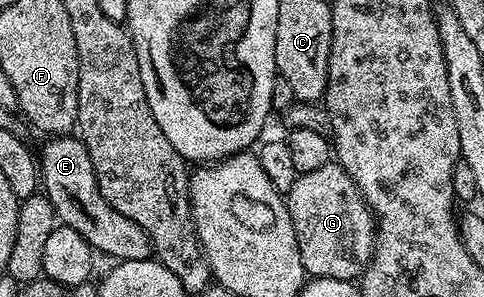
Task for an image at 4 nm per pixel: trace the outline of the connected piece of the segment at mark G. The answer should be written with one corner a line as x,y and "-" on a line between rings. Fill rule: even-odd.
330,162
319,166
319,170
300,173
287,193
287,203
291,222
295,226
295,238
299,246
299,258
303,258
306,273
313,278
339,278
340,280
356,281
369,265
377,242
377,230
373,212
365,204
361,191
355,182
343,170
343,166

